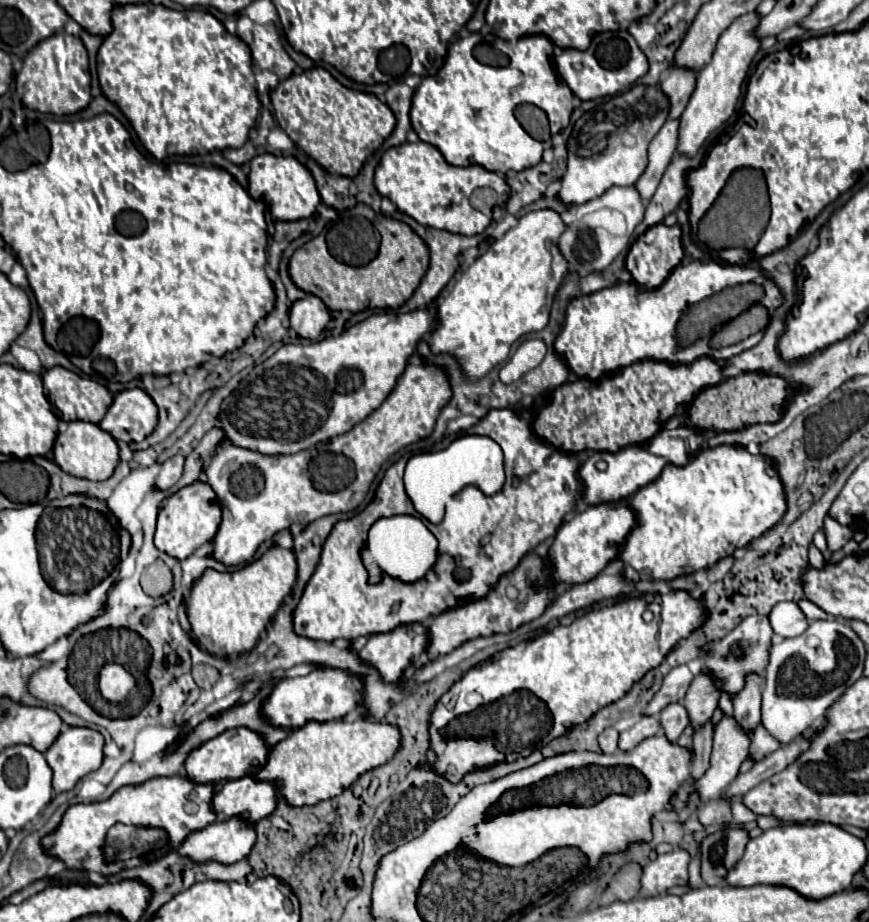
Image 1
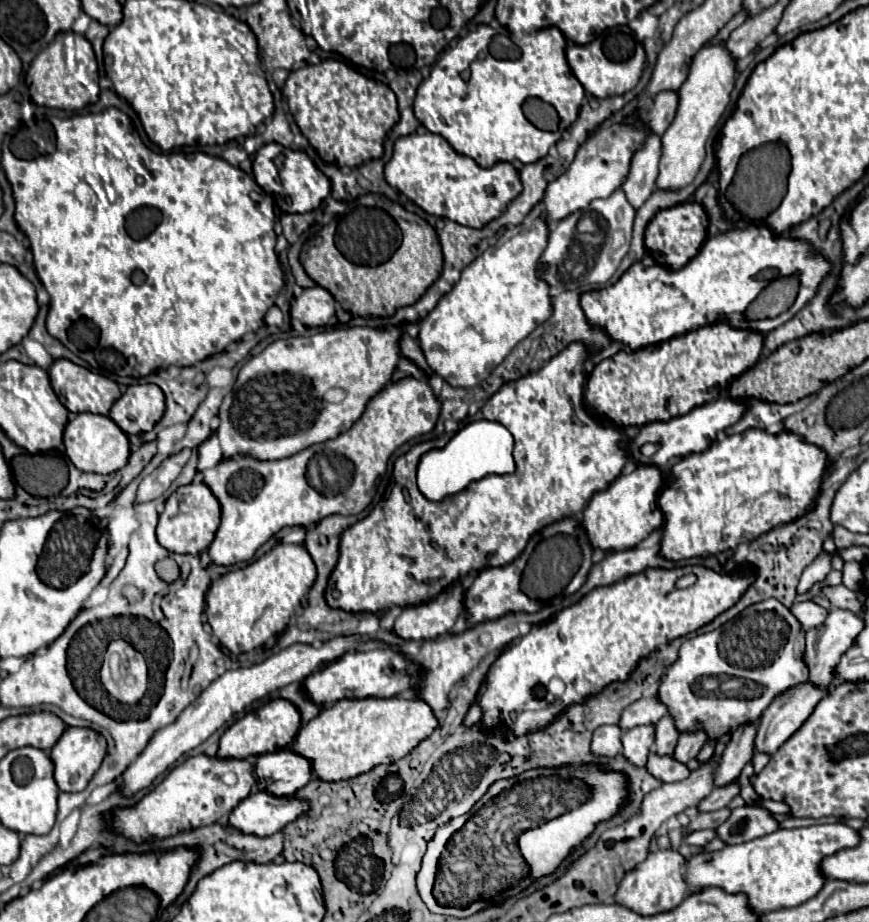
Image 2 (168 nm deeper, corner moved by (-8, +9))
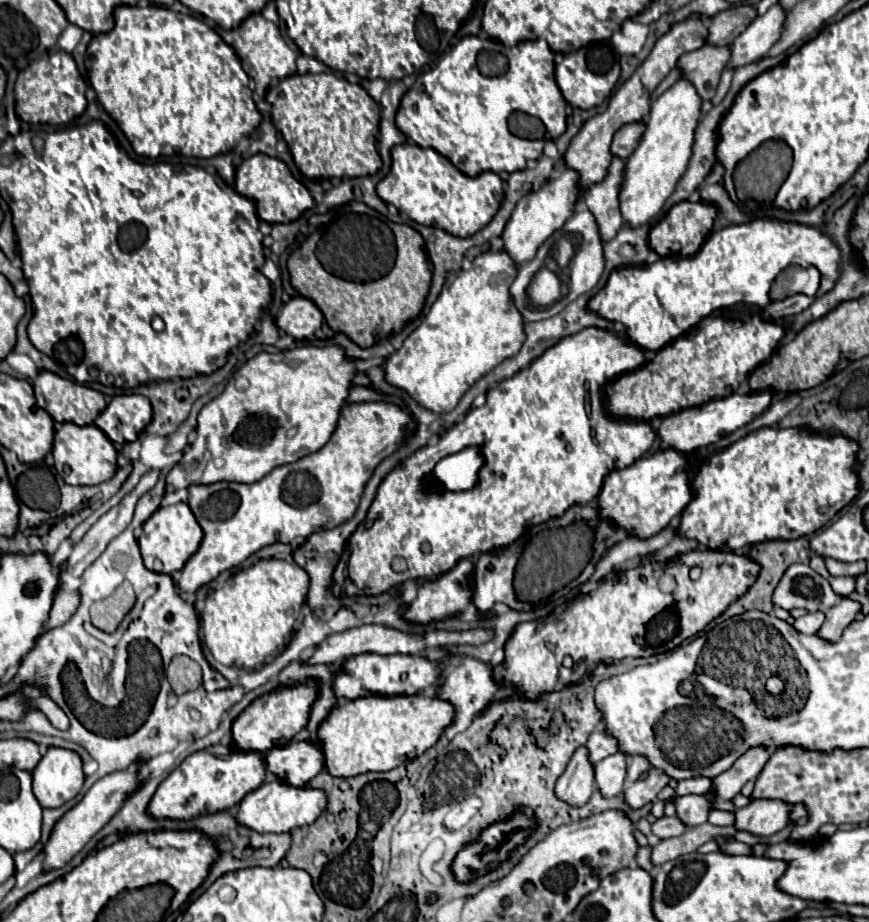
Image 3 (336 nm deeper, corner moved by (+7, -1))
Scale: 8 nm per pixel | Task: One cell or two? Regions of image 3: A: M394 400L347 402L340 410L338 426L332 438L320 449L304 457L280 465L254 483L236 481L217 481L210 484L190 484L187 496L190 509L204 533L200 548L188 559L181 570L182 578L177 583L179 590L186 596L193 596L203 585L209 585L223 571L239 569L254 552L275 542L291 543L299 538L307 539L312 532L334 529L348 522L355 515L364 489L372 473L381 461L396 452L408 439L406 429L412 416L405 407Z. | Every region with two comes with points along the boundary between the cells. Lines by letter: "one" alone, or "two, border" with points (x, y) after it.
A: one

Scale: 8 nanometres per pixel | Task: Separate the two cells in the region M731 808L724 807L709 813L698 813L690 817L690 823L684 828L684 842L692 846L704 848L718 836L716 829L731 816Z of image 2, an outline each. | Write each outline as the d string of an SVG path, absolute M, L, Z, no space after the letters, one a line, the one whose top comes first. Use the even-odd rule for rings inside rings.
M724 807L717 811L710 811L709 813L698 813L690 817L690 823L687 828L684 828L685 833L693 833L694 831L701 831L701 829L716 830L719 825L722 825L727 818L731 816L731 808Z
M701 829L701 831L694 831L693 833L684 834L684 842L692 846L697 846L699 848L704 848L710 841L712 841L718 834L716 830Z

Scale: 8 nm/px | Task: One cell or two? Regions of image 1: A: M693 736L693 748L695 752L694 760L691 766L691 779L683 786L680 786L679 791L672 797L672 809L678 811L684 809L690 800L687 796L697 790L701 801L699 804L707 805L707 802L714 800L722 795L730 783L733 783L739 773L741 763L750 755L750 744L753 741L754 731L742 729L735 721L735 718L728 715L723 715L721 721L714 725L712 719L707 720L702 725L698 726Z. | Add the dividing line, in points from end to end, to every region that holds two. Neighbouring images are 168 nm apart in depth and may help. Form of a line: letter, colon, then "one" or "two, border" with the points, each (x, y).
A: two, border (715, 725), (713, 727), (709, 765), (699, 778), (691, 779)

